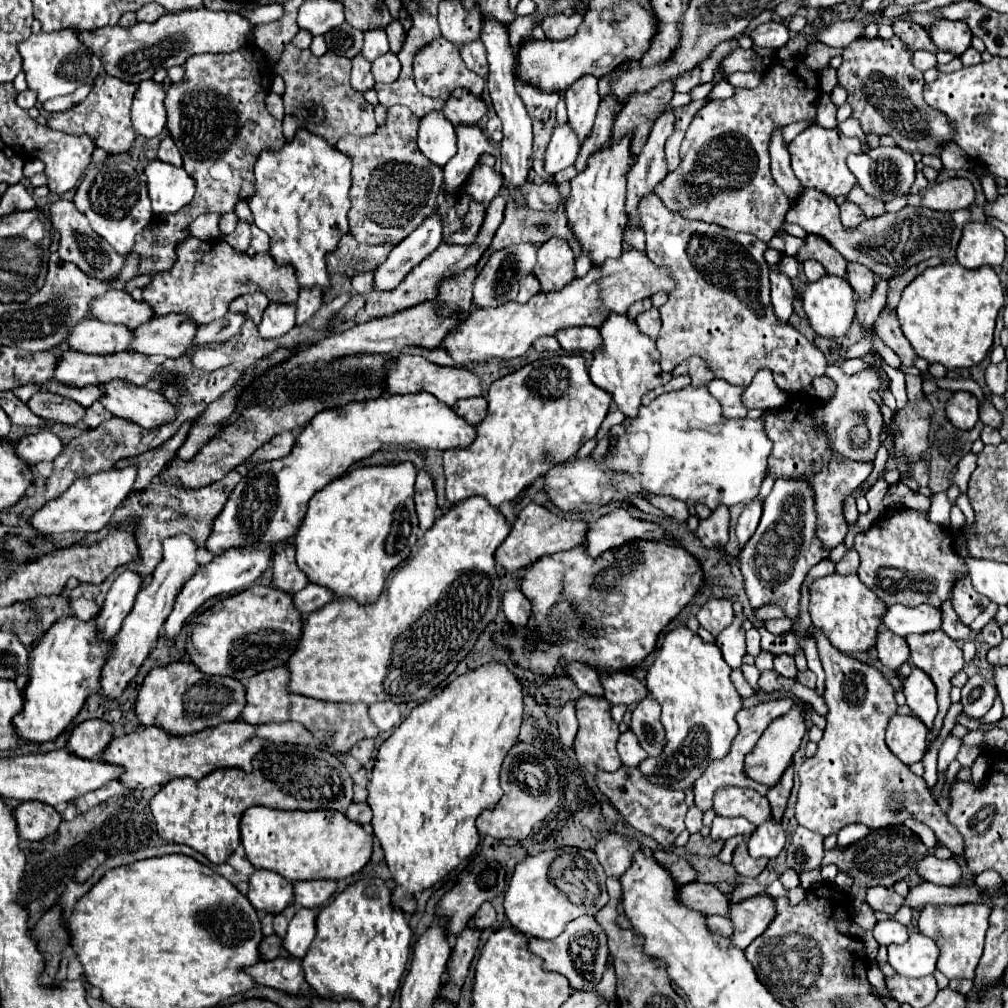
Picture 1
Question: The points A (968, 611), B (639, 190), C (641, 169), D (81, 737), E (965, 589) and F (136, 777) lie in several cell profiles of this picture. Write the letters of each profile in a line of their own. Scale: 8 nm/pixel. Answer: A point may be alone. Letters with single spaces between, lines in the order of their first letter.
A E
B C
D
F

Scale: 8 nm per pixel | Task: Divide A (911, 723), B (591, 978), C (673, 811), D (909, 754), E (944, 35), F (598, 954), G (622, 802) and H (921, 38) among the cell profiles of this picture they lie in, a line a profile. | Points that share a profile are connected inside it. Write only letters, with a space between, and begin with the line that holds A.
A D
B F
C G
E
H

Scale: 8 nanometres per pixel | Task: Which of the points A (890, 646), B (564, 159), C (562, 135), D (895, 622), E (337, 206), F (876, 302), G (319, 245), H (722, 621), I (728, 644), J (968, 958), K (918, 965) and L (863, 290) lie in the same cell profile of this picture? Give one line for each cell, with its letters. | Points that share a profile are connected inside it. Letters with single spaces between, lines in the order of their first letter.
A
B C
D
E G
F
H
I
J
K
L

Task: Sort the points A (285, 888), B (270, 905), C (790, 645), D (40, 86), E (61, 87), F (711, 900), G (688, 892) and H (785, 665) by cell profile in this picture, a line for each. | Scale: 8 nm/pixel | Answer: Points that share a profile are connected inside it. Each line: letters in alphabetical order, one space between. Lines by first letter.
A B
C
D E
F G
H

